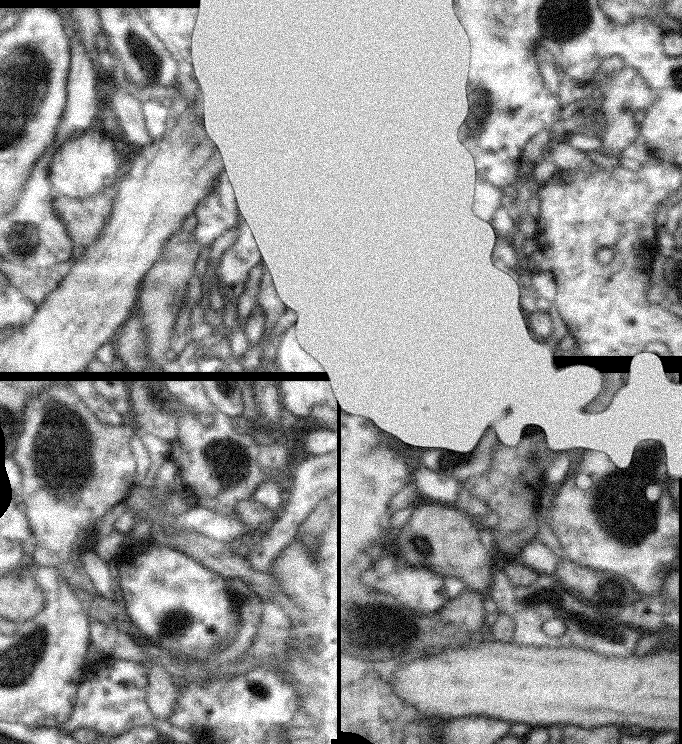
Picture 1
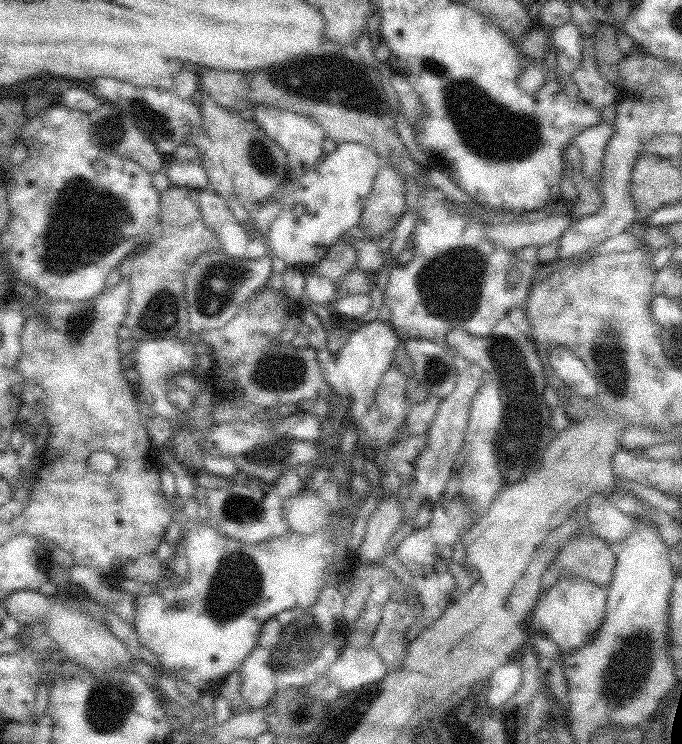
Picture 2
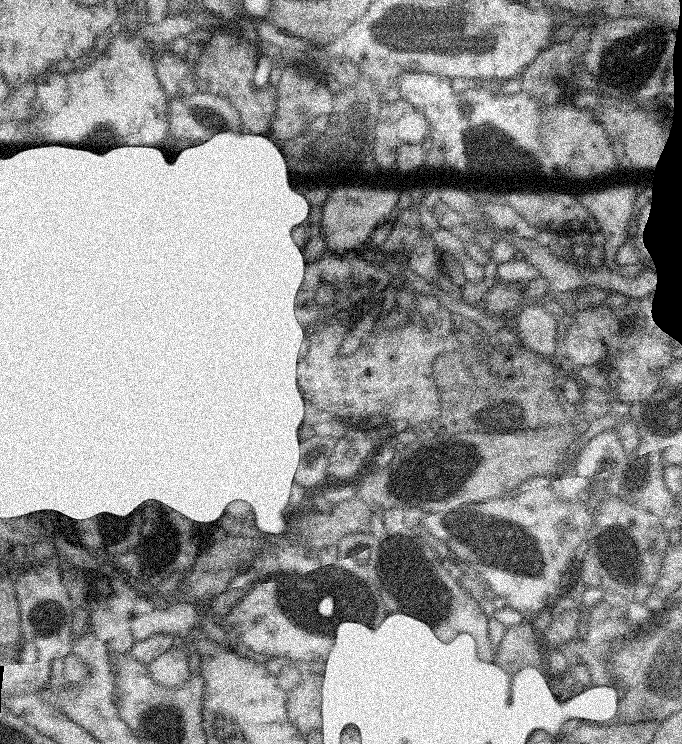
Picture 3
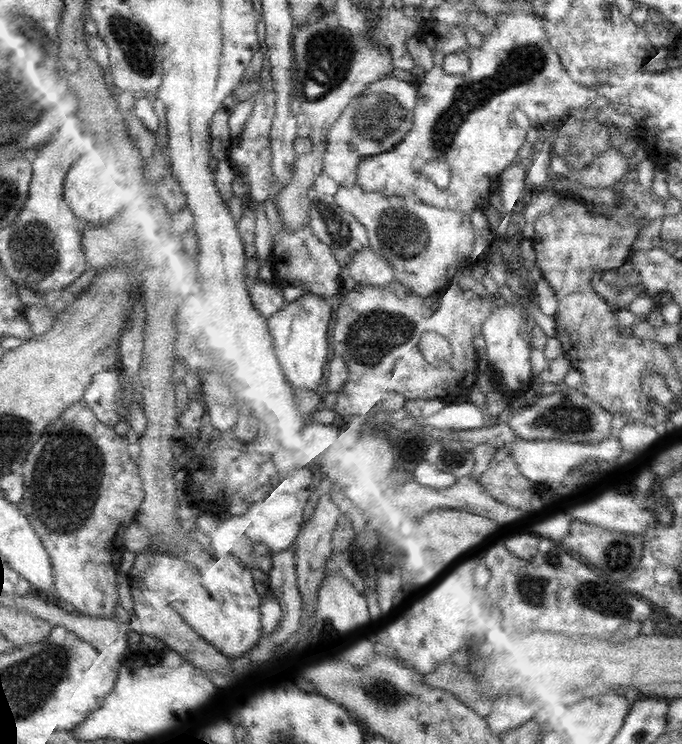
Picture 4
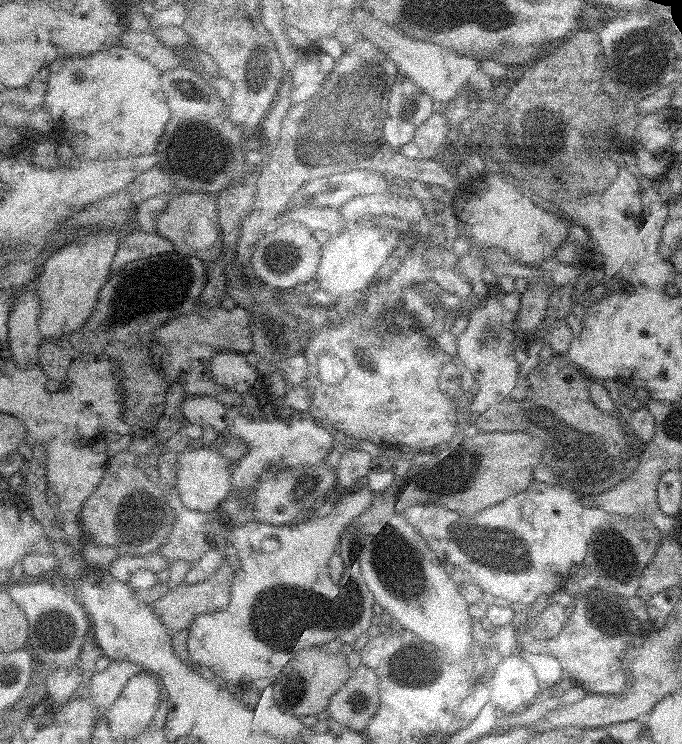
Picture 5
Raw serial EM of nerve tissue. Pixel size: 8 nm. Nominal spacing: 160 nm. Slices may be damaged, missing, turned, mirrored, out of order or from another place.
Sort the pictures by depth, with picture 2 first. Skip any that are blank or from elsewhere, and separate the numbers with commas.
2, 1, 4, 5, 3

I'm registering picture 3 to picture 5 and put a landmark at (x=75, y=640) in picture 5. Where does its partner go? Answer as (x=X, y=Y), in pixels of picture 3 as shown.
(x=69, y=628)

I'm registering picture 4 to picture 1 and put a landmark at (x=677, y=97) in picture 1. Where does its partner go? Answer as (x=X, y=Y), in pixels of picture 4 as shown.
(x=668, y=113)

